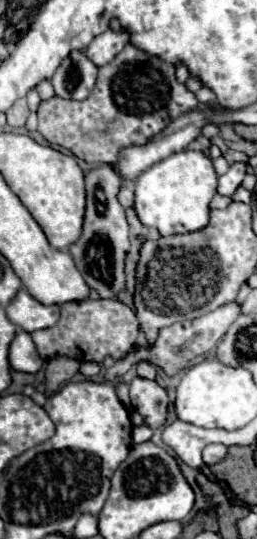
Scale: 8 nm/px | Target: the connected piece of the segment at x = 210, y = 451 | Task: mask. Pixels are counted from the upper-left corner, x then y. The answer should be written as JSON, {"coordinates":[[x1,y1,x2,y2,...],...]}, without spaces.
{"coordinates":[[210,444,203,451,203,461,212,466,221,461,227,455,228,447,221,444]]}

